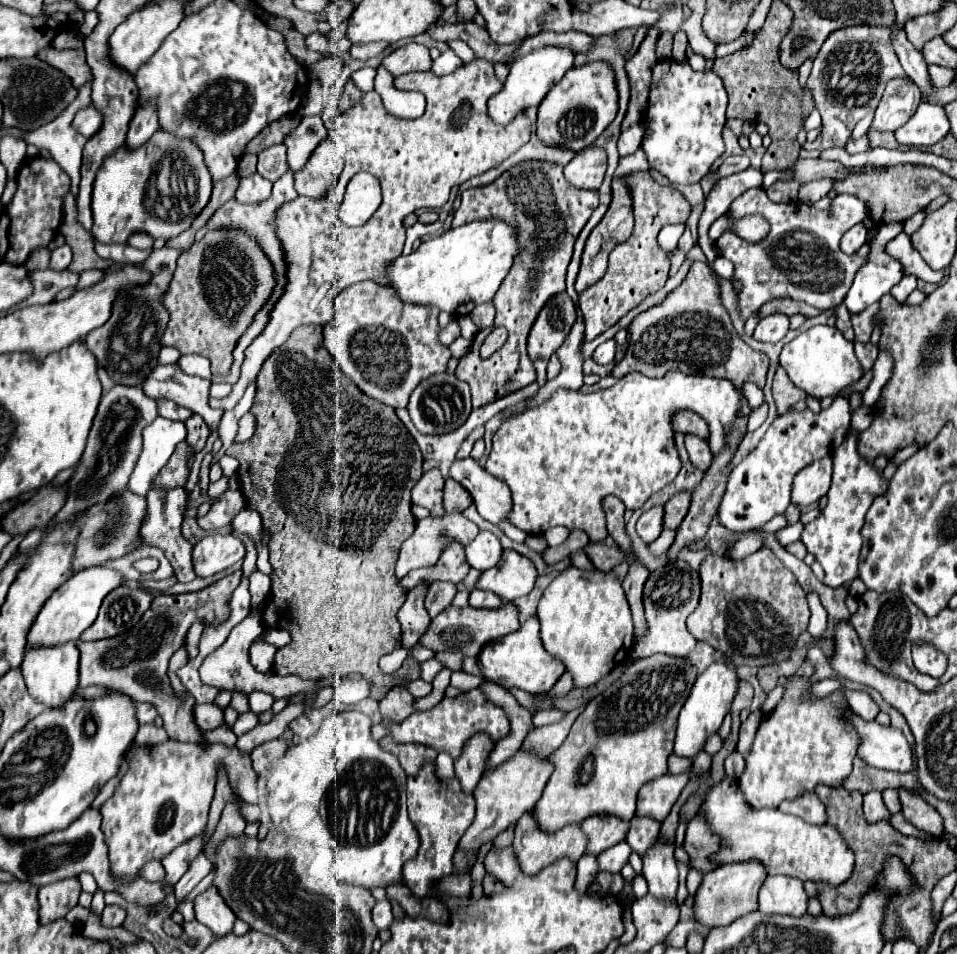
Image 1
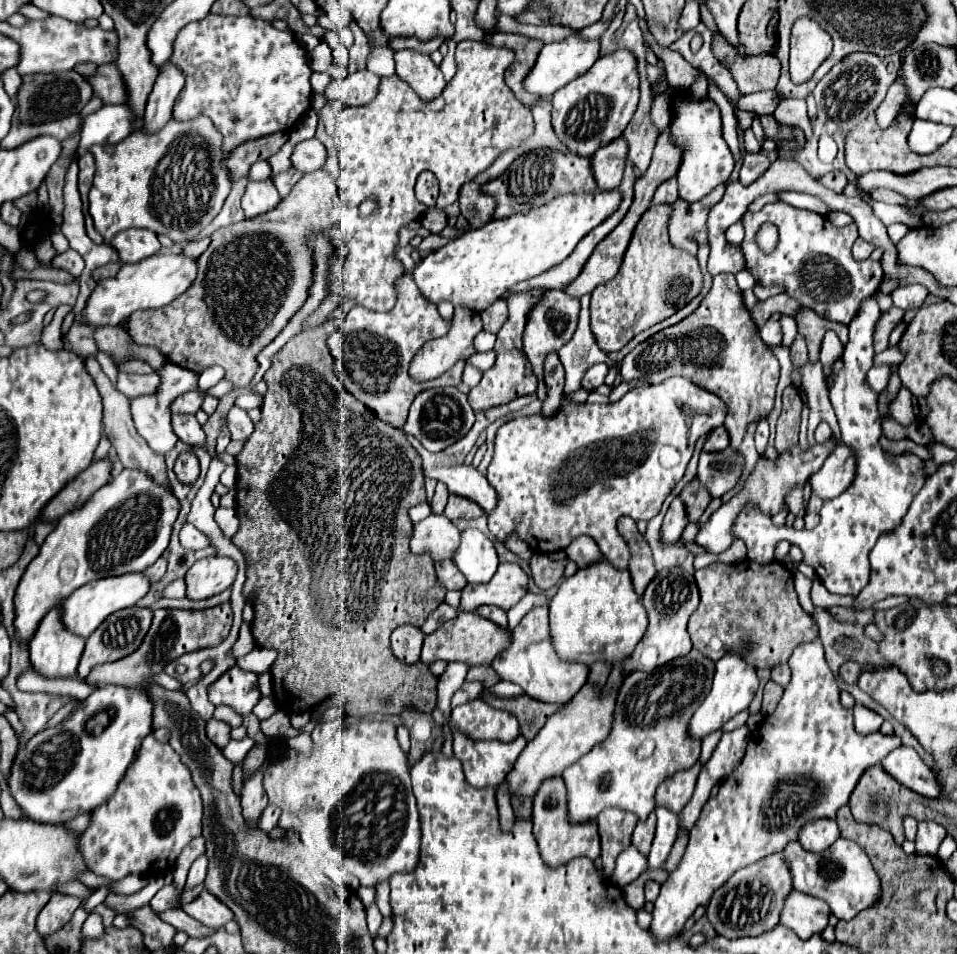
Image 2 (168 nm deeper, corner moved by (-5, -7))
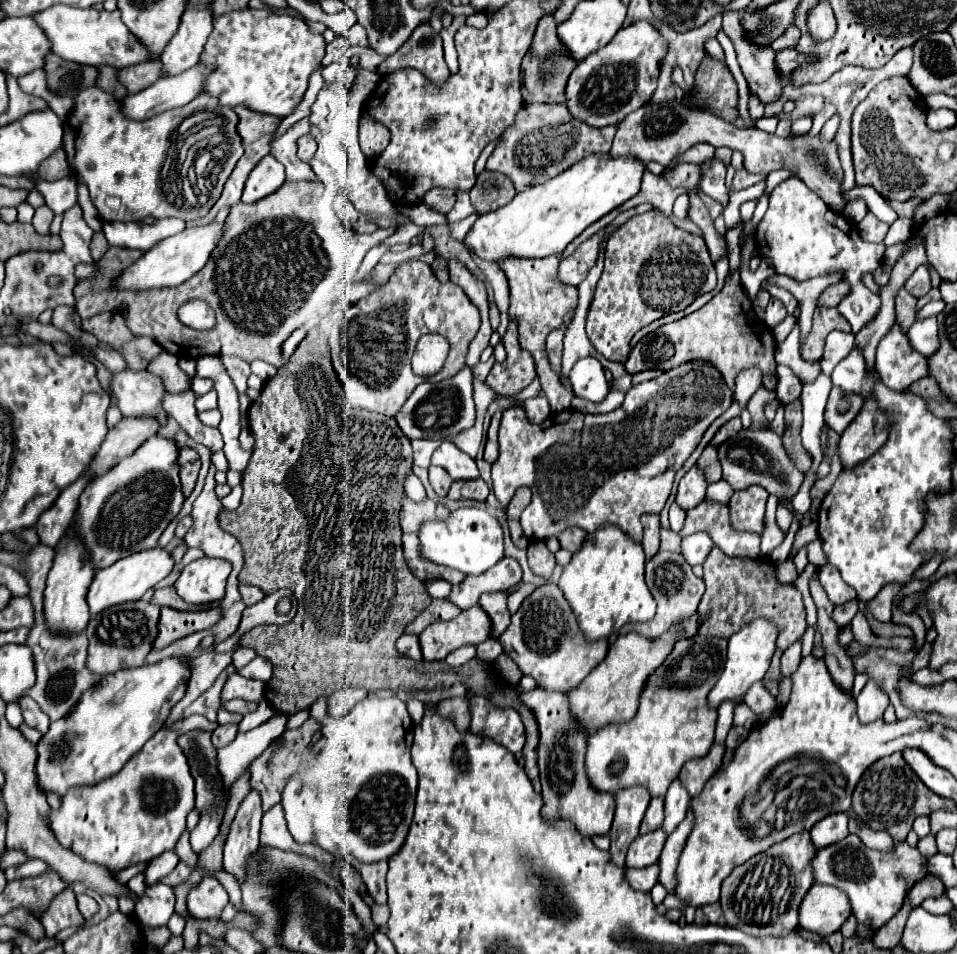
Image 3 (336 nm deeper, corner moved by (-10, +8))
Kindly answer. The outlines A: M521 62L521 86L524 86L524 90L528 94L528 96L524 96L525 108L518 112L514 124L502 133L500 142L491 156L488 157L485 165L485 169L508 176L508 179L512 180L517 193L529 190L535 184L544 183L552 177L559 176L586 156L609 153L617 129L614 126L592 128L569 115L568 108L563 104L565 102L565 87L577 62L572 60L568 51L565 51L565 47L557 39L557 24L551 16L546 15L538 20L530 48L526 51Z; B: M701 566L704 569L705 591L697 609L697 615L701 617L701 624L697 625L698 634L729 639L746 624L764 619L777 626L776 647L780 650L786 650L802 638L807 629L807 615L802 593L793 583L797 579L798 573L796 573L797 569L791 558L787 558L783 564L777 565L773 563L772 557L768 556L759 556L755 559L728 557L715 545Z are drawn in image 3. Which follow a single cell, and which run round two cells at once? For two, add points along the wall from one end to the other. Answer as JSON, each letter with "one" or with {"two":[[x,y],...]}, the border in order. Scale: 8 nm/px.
{"A":{"two":[[562,103],[531,102],[525,104]]},"B":{"two":[[777,565],[776,572],[778,578],[785,583],[792,583]]}}

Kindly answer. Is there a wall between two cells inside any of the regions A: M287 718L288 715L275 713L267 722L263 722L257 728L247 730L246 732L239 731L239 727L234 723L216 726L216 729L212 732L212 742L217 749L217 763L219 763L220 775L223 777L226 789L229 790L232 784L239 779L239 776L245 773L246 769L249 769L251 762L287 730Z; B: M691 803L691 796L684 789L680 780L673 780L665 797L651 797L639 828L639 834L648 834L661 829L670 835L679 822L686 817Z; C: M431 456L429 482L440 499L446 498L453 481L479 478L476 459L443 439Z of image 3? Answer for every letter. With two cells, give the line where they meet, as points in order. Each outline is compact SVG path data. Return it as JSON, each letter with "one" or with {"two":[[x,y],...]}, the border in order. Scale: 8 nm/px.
{"A":{"two":[[238,730],[233,740],[217,749]]},"B":{"two":[[663,797],[662,810],[664,817],[660,825],[661,828]]},"C":{"two":[[431,465],[439,465],[453,480]]}}

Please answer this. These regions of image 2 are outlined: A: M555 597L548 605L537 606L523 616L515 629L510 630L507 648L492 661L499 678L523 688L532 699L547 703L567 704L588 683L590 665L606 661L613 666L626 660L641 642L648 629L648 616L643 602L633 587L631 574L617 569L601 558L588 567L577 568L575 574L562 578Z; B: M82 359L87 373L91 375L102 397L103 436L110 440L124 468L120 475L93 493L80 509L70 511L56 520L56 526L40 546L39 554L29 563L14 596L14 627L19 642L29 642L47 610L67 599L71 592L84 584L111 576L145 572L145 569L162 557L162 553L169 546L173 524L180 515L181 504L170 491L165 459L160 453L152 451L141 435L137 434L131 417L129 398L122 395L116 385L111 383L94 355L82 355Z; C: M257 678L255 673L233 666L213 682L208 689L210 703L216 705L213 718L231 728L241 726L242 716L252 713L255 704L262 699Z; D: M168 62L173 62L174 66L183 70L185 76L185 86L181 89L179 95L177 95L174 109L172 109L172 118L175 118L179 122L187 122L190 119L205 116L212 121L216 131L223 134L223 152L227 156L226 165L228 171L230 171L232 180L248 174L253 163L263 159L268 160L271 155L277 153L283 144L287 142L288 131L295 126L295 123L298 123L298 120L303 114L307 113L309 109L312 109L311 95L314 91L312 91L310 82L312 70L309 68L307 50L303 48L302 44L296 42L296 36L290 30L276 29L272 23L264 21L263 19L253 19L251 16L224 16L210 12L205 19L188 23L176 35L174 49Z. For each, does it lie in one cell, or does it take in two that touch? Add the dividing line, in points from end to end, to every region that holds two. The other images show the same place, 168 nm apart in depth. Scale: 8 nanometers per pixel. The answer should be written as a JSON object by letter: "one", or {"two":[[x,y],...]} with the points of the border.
{"A":{"two":[[548,605],[549,632],[555,652],[564,660],[580,662],[583,665],[589,666]]},"B":{"two":[[124,468],[136,467],[144,470],[169,490]]},"C":{"two":[[216,706],[228,706],[242,715]]},"D":{"two":[[287,133],[278,131],[248,139],[236,145],[227,157]]}}

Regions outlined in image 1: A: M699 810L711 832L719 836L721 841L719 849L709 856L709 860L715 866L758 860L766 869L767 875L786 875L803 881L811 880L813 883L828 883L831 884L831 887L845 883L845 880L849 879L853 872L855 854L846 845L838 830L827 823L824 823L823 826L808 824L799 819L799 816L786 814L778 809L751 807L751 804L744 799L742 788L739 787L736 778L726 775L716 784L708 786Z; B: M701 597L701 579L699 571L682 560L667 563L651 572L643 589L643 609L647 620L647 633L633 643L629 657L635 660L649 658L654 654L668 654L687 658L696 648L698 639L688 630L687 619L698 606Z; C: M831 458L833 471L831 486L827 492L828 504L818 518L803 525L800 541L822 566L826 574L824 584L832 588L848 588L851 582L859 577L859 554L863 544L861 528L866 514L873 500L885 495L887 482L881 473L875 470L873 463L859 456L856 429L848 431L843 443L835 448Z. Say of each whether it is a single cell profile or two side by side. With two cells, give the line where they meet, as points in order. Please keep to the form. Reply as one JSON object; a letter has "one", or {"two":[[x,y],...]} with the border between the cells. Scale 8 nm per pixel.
{"A":"one","B":"one","C":"one"}

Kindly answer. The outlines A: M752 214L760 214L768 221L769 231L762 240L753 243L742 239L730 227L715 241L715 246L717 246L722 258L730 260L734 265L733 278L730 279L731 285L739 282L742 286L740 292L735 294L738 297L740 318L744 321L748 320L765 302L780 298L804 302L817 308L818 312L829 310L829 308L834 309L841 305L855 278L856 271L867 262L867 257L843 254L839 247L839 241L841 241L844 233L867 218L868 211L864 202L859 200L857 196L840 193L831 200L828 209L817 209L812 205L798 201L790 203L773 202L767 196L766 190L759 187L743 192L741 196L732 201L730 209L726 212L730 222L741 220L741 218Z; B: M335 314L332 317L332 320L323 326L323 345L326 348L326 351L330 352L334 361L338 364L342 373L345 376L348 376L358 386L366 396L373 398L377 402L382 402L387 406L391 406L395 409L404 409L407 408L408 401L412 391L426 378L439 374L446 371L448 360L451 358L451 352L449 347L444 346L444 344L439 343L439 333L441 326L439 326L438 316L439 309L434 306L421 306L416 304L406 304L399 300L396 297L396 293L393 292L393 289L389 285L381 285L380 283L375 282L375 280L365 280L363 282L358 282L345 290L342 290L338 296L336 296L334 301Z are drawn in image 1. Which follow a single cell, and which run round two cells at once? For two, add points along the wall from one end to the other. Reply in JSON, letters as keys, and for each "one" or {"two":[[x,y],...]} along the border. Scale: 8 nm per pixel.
{"A":"one","B":"one"}

